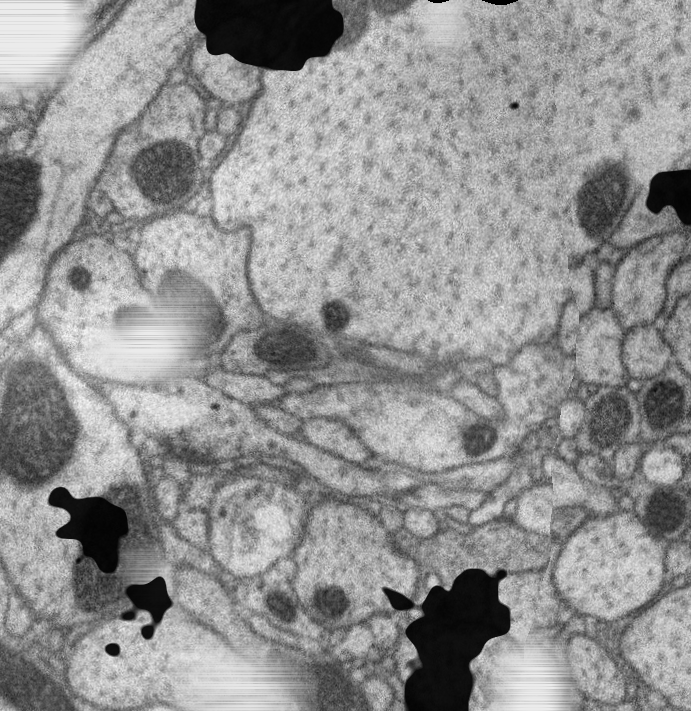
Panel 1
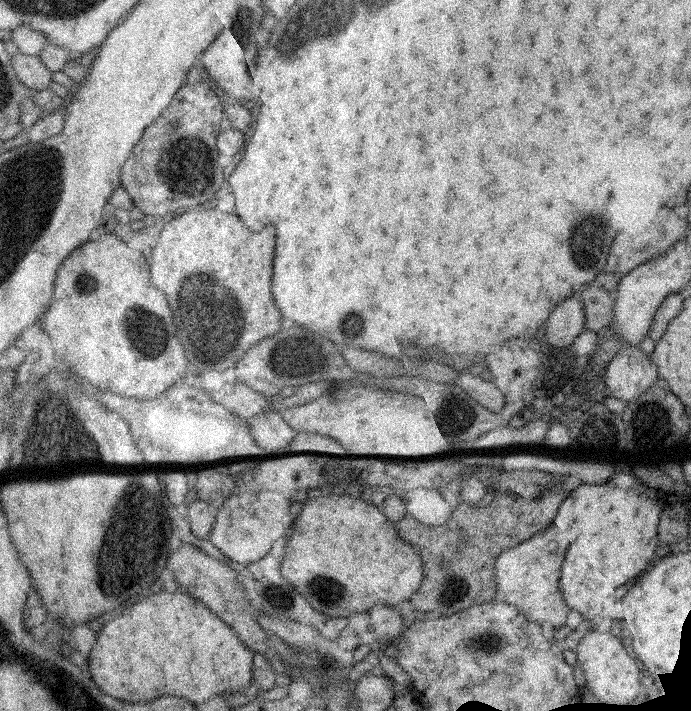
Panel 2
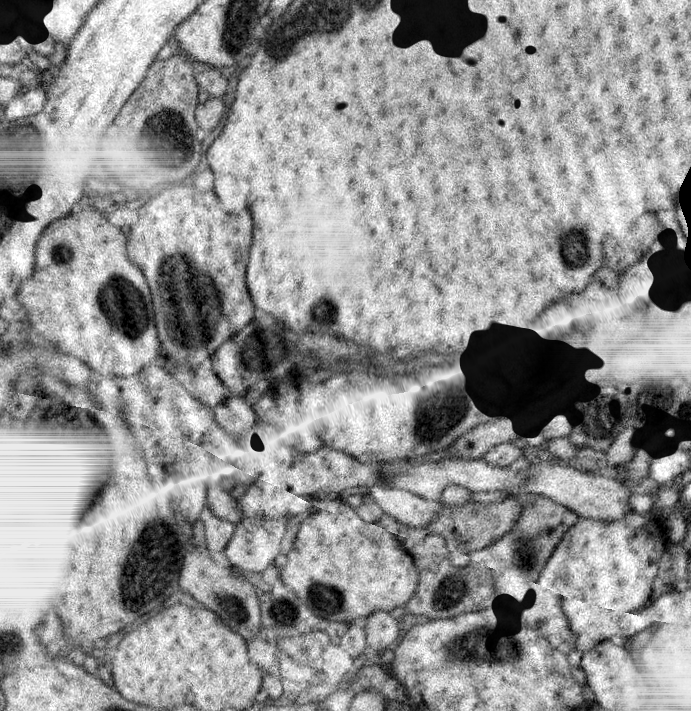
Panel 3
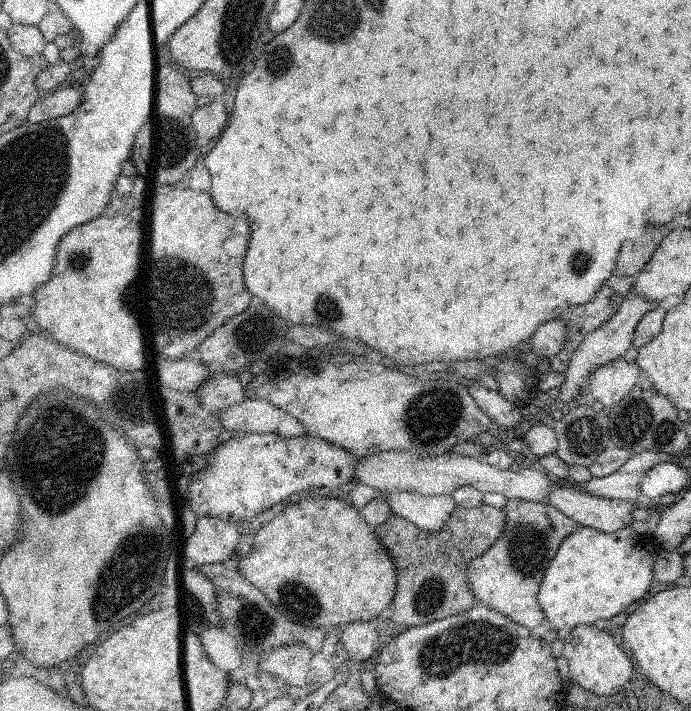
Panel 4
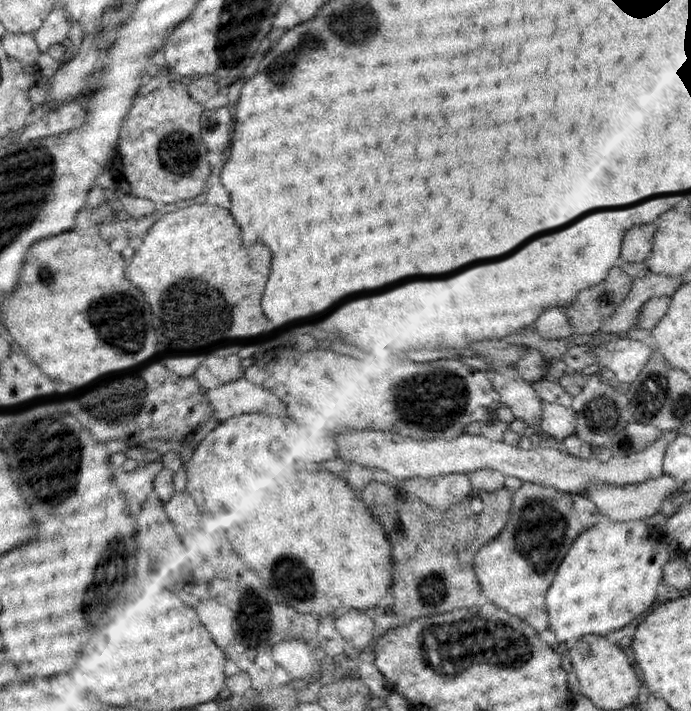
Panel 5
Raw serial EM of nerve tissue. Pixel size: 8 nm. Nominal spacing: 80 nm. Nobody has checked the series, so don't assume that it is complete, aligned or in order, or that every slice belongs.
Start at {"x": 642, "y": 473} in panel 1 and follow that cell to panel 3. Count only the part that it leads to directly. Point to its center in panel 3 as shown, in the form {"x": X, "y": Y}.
{"x": 670, "y": 462}

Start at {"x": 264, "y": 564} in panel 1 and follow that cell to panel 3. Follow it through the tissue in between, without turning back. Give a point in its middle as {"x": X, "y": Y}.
{"x": 257, "y": 543}

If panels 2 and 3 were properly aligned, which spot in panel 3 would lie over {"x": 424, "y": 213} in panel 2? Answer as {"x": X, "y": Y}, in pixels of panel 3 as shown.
{"x": 415, "y": 207}

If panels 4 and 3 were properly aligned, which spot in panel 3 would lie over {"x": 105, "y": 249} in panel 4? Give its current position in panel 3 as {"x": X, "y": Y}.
{"x": 76, "y": 243}

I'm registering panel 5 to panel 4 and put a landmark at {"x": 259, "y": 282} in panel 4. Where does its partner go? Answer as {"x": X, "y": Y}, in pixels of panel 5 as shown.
{"x": 277, "y": 303}

